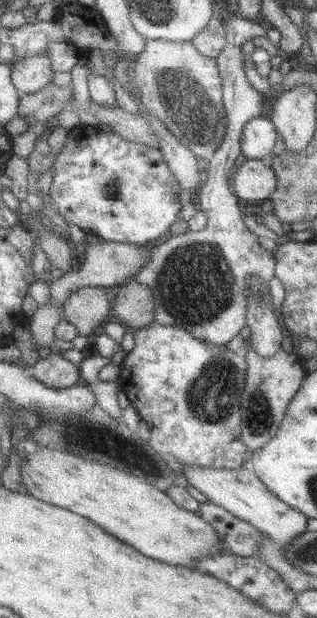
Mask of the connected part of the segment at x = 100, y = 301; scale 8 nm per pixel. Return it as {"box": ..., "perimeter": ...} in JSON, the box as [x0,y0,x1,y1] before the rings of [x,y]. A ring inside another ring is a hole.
{"box":[62,286,110,335],"perimeter":[[[86,286],[76,290],[62,305],[63,315],[82,335],[94,333],[110,315],[110,299],[104,287]]]}

